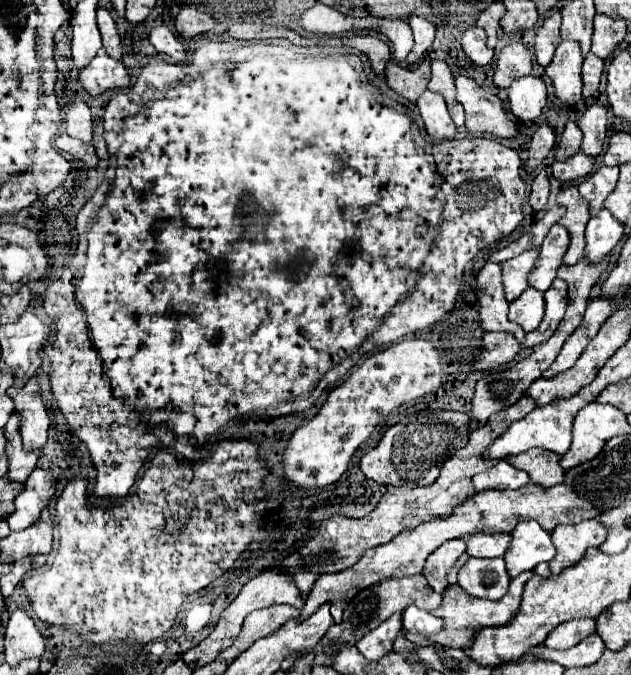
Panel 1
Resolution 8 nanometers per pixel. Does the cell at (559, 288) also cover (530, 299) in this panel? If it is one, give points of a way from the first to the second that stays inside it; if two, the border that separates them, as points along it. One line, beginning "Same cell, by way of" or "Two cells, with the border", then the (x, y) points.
Two cells, with the border (527, 333), (532, 332), (532, 330), (537, 330), (538, 326), (540, 326), (540, 324), (542, 323), (542, 318), (545, 314), (544, 293)

